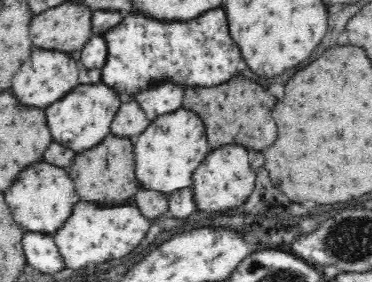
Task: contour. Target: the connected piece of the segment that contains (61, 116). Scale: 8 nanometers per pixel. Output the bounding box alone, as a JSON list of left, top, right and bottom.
[47,83,119,153]

